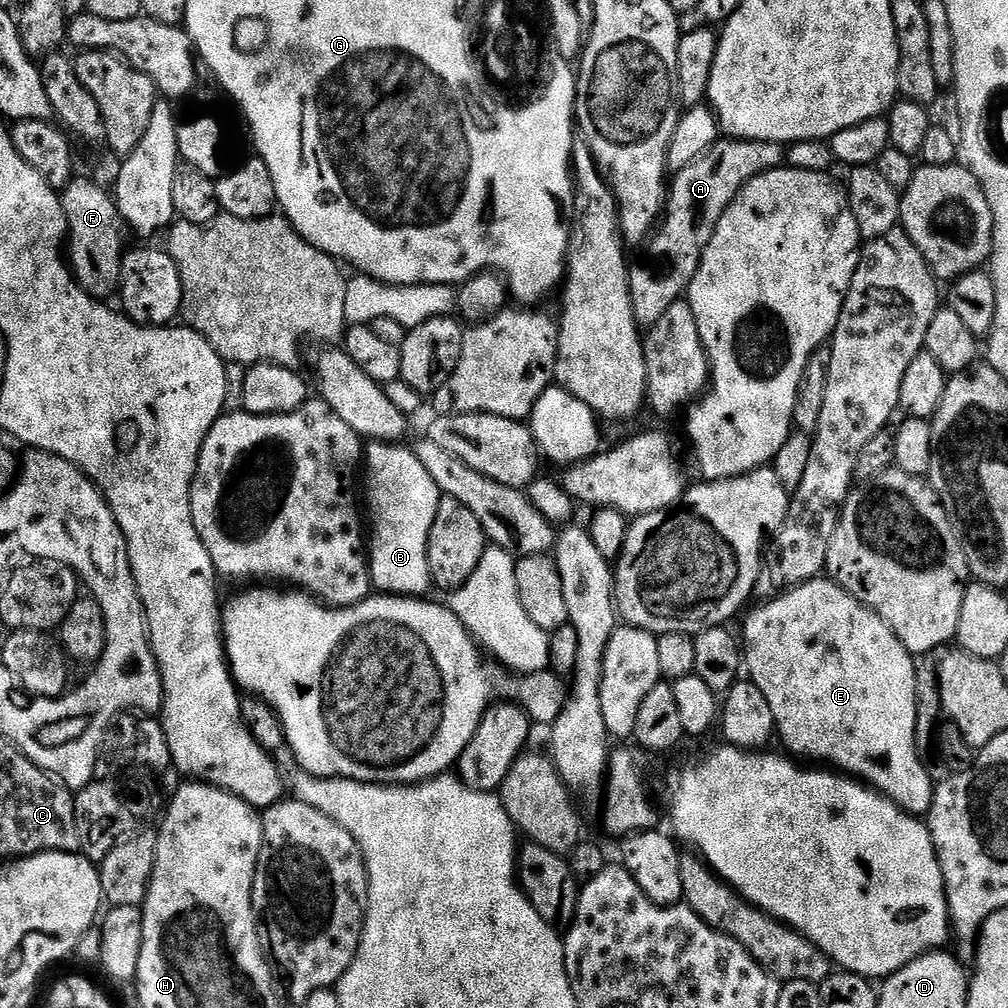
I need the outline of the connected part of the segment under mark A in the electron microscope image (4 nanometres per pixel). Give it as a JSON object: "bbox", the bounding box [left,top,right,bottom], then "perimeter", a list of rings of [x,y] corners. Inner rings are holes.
{"bbox":[628,138,786,330],"perimeter":[[[721,138],[706,154],[671,177],[668,202],[658,224],[658,231],[647,241],[652,256],[644,256],[628,269],[634,318],[647,330],[670,310],[675,300],[687,293],[690,282],[702,262],[702,254],[714,238],[722,214],[751,180],[786,164],[785,145]]]}

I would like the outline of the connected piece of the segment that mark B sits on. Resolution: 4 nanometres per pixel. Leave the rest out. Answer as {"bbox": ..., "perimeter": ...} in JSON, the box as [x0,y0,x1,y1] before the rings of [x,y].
{"bbox":[366,442,442,598],"perimeter":[[[372,442],[366,448],[366,516],[372,519],[368,565],[372,571],[372,586],[377,593],[424,598],[429,595],[428,588],[433,587],[428,565],[428,539],[442,494],[411,447],[400,447],[404,446],[396,442]]]}

